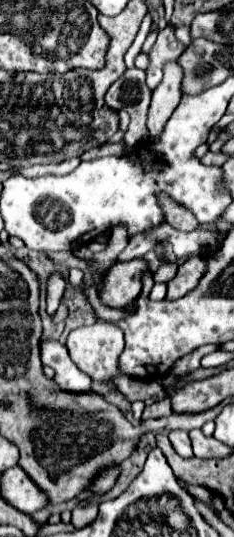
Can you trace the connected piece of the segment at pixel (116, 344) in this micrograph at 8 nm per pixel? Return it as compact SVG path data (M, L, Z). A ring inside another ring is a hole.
M97 321L89 327L79 327L71 331L67 337L67 349L73 363L83 373L87 373L93 381L99 381L99 383L113 383L115 377L123 375L123 371L119 369L119 355L123 351L123 345L125 345L123 331L117 325L105 323L105 321Z

